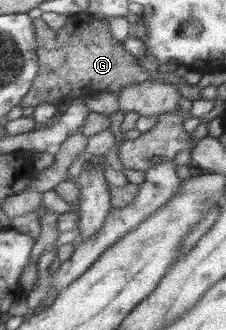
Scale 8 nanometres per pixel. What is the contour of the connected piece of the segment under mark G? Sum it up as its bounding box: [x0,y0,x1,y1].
[20,16,202,107]

